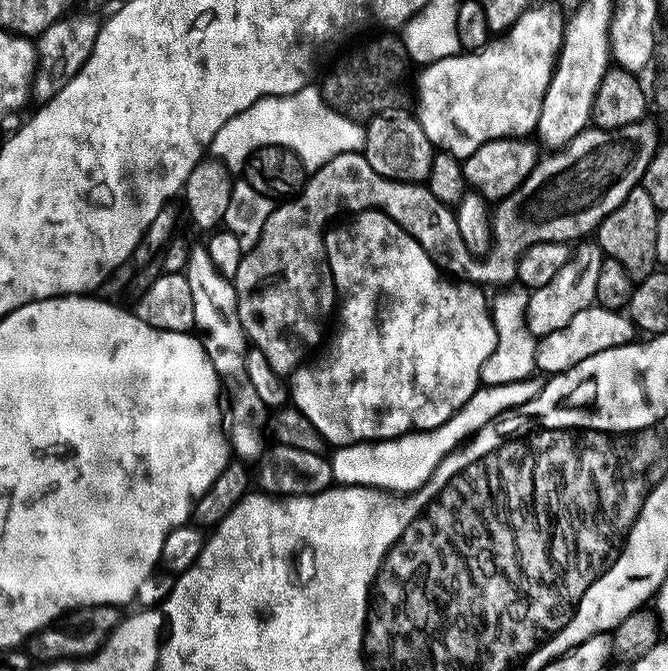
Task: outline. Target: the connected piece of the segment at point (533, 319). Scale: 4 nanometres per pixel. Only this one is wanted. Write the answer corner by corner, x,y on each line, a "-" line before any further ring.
589,242
581,243
571,253
571,259
562,266
558,274
546,283
546,286
535,289
528,298
527,328
533,337
539,338
551,332
554,328
566,326
578,310
586,310
596,304
596,291
598,290
598,270
602,253
599,244

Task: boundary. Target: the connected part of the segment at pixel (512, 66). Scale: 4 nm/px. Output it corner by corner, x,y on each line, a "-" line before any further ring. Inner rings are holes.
539,4
527,8
511,28
499,38
492,38
496,40
482,45
477,52
464,50
450,58
425,64
419,69
414,115
422,130
426,130
426,138
430,138
433,146
443,146
453,156
463,158
474,154
478,146
491,140
511,136
528,138
536,132
542,104
556,69
556,59
560,57
566,23
565,13
560,13
554,5

